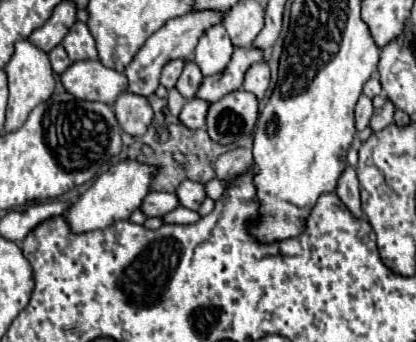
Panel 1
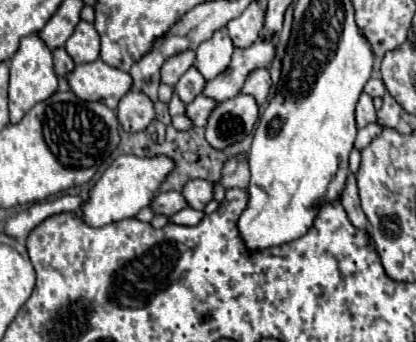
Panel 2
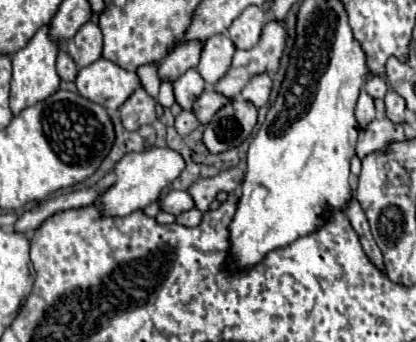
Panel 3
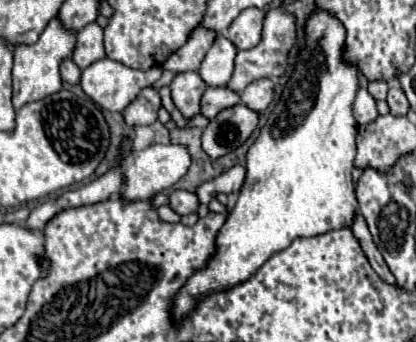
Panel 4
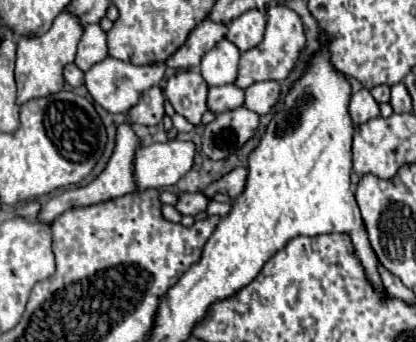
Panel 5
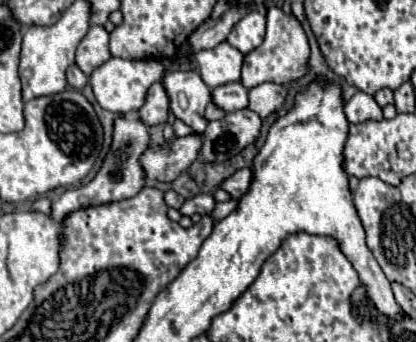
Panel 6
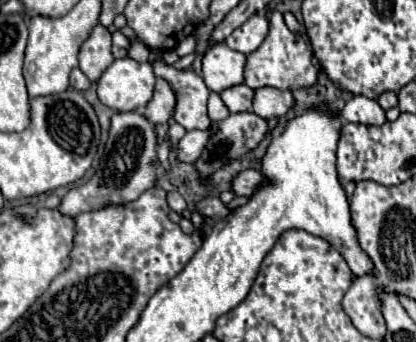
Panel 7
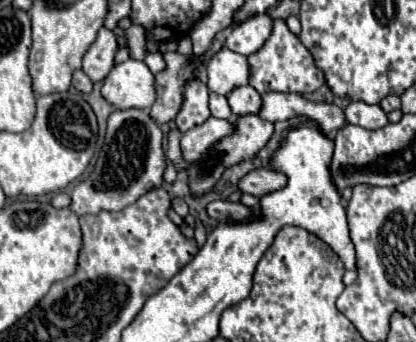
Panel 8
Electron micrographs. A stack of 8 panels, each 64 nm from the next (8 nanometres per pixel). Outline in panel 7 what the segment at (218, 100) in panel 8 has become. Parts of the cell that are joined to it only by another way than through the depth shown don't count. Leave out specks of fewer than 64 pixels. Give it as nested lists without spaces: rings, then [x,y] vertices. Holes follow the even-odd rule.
[[[212,92],[212,94],[210,94],[210,100],[208,100],[208,116],[210,116],[210,120],[212,120],[212,122],[220,122],[220,120],[224,120],[228,114],[230,114],[230,112],[228,112],[226,104],[220,100],[220,96],[218,96],[216,92]]]

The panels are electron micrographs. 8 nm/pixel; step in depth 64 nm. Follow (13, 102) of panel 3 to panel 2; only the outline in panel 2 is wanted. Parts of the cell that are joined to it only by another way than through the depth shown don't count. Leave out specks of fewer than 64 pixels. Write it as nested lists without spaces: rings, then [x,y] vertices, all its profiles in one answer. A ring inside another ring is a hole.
[[[38,32],[26,36],[20,48],[10,60],[10,122],[20,122],[22,116],[38,102],[44,102],[58,88],[58,78],[54,72],[52,50],[40,40]]]

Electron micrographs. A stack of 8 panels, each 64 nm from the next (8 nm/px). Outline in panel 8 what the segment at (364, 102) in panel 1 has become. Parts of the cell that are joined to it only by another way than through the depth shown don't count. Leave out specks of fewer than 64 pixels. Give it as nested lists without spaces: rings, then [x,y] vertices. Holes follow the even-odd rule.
[[[350,102],[344,114],[348,124],[356,124],[368,130],[378,130],[388,124],[388,116],[380,106],[368,106],[364,102]]]

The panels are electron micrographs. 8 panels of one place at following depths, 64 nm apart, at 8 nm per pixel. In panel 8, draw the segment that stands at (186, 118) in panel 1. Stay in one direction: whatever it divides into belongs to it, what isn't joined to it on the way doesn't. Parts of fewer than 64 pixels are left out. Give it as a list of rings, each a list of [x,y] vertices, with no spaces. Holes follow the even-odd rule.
[[[240,86],[228,94],[228,104],[236,116],[258,114],[260,112],[260,94],[252,86]]]

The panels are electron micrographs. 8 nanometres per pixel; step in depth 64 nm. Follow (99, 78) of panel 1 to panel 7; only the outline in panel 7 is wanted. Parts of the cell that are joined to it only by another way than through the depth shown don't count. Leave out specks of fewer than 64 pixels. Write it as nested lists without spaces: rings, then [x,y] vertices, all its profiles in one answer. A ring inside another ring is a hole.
[[[122,58],[122,60],[114,60],[110,64],[110,68],[100,76],[98,80],[98,98],[102,100],[102,104],[106,104],[108,108],[116,110],[116,112],[130,112],[130,110],[144,110],[148,100],[152,100],[152,92],[154,92],[154,72],[150,62],[136,62],[132,58]]]

